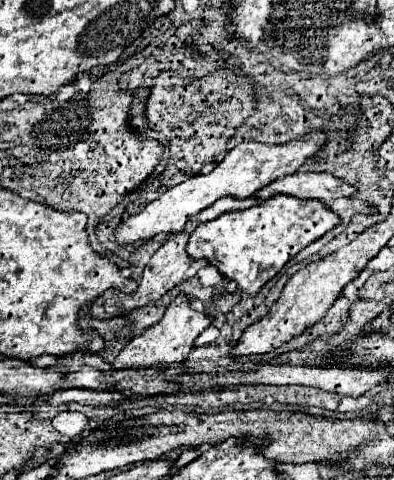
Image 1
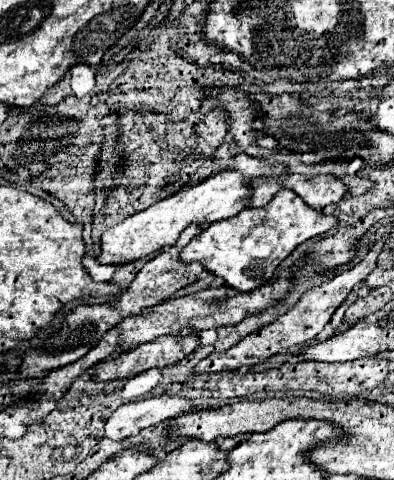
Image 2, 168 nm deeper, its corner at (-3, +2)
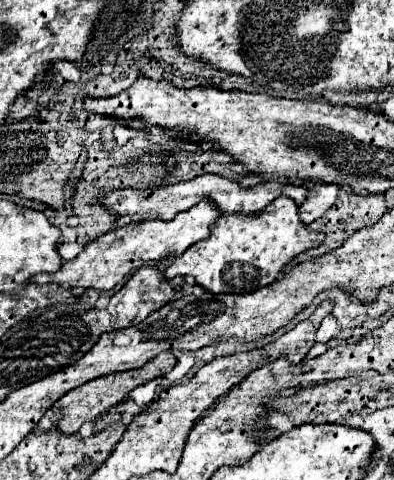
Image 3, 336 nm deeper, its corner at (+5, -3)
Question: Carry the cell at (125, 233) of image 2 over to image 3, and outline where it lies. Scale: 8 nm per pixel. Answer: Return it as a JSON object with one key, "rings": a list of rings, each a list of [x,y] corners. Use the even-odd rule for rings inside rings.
{"rings":[[[204,197],[192,209],[178,213],[172,221],[144,219],[140,223],[130,223],[130,225],[112,229],[112,231],[100,235],[98,239],[94,239],[90,245],[86,245],[84,251],[76,259],[66,261],[60,271],[40,273],[32,281],[38,283],[38,285],[58,283],[58,285],[64,285],[64,287],[112,289],[126,275],[136,271],[136,267],[142,267],[150,261],[160,261],[168,255],[180,255],[180,253],[184,253],[184,249],[188,249],[196,241],[206,239],[220,215],[222,215],[220,207],[210,197]]]}

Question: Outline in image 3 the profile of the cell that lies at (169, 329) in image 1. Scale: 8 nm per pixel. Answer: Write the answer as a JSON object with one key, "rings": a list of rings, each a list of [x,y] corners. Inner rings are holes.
{"rings":[[[164,351],[164,353],[158,353],[154,359],[150,359],[144,367],[140,369],[130,369],[130,371],[120,371],[120,373],[110,373],[106,377],[100,377],[100,379],[94,379],[94,381],[88,381],[76,389],[72,389],[70,393],[66,393],[64,397],[60,397],[60,401],[56,401],[56,405],[52,409],[60,409],[62,411],[62,419],[58,423],[60,431],[62,433],[76,433],[80,429],[80,425],[84,421],[94,421],[96,417],[108,413],[108,409],[112,409],[116,403],[120,403],[128,391],[132,391],[134,387],[150,381],[150,379],[156,379],[156,377],[162,377],[166,373],[170,373],[174,369],[174,365],[178,363],[178,359],[170,353],[170,351]]]}

